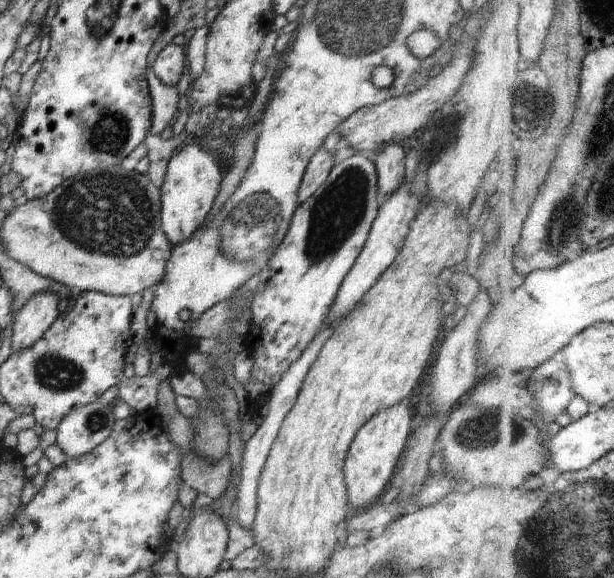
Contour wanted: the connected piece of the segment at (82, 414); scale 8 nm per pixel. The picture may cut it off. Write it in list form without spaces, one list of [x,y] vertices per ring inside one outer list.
[[[98,399],[85,405],[74,407],[67,415],[60,419],[56,427],[56,444],[68,457],[79,457],[93,451],[104,439],[107,439],[112,432],[116,422],[111,403],[105,404]]]

